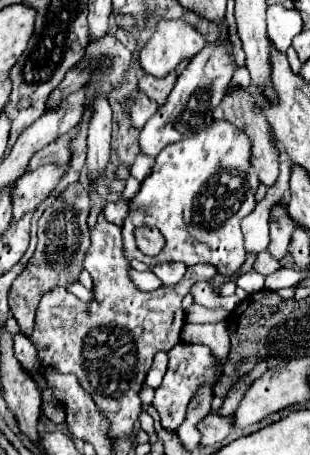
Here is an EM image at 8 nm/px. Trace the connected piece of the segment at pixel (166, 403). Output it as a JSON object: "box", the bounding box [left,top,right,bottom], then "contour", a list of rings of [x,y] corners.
{"box":[153,341,223,432],"contour":[[[180,341],[167,354],[169,354],[167,372],[165,372],[165,378],[163,378],[161,386],[155,390],[153,406],[157,408],[157,412],[161,416],[161,426],[167,432],[177,432],[177,428],[185,420],[187,406],[193,400],[193,396],[199,392],[201,386],[215,386],[217,380],[223,376],[223,370],[219,368],[219,360],[215,356],[197,354],[197,346],[195,344]]]}

